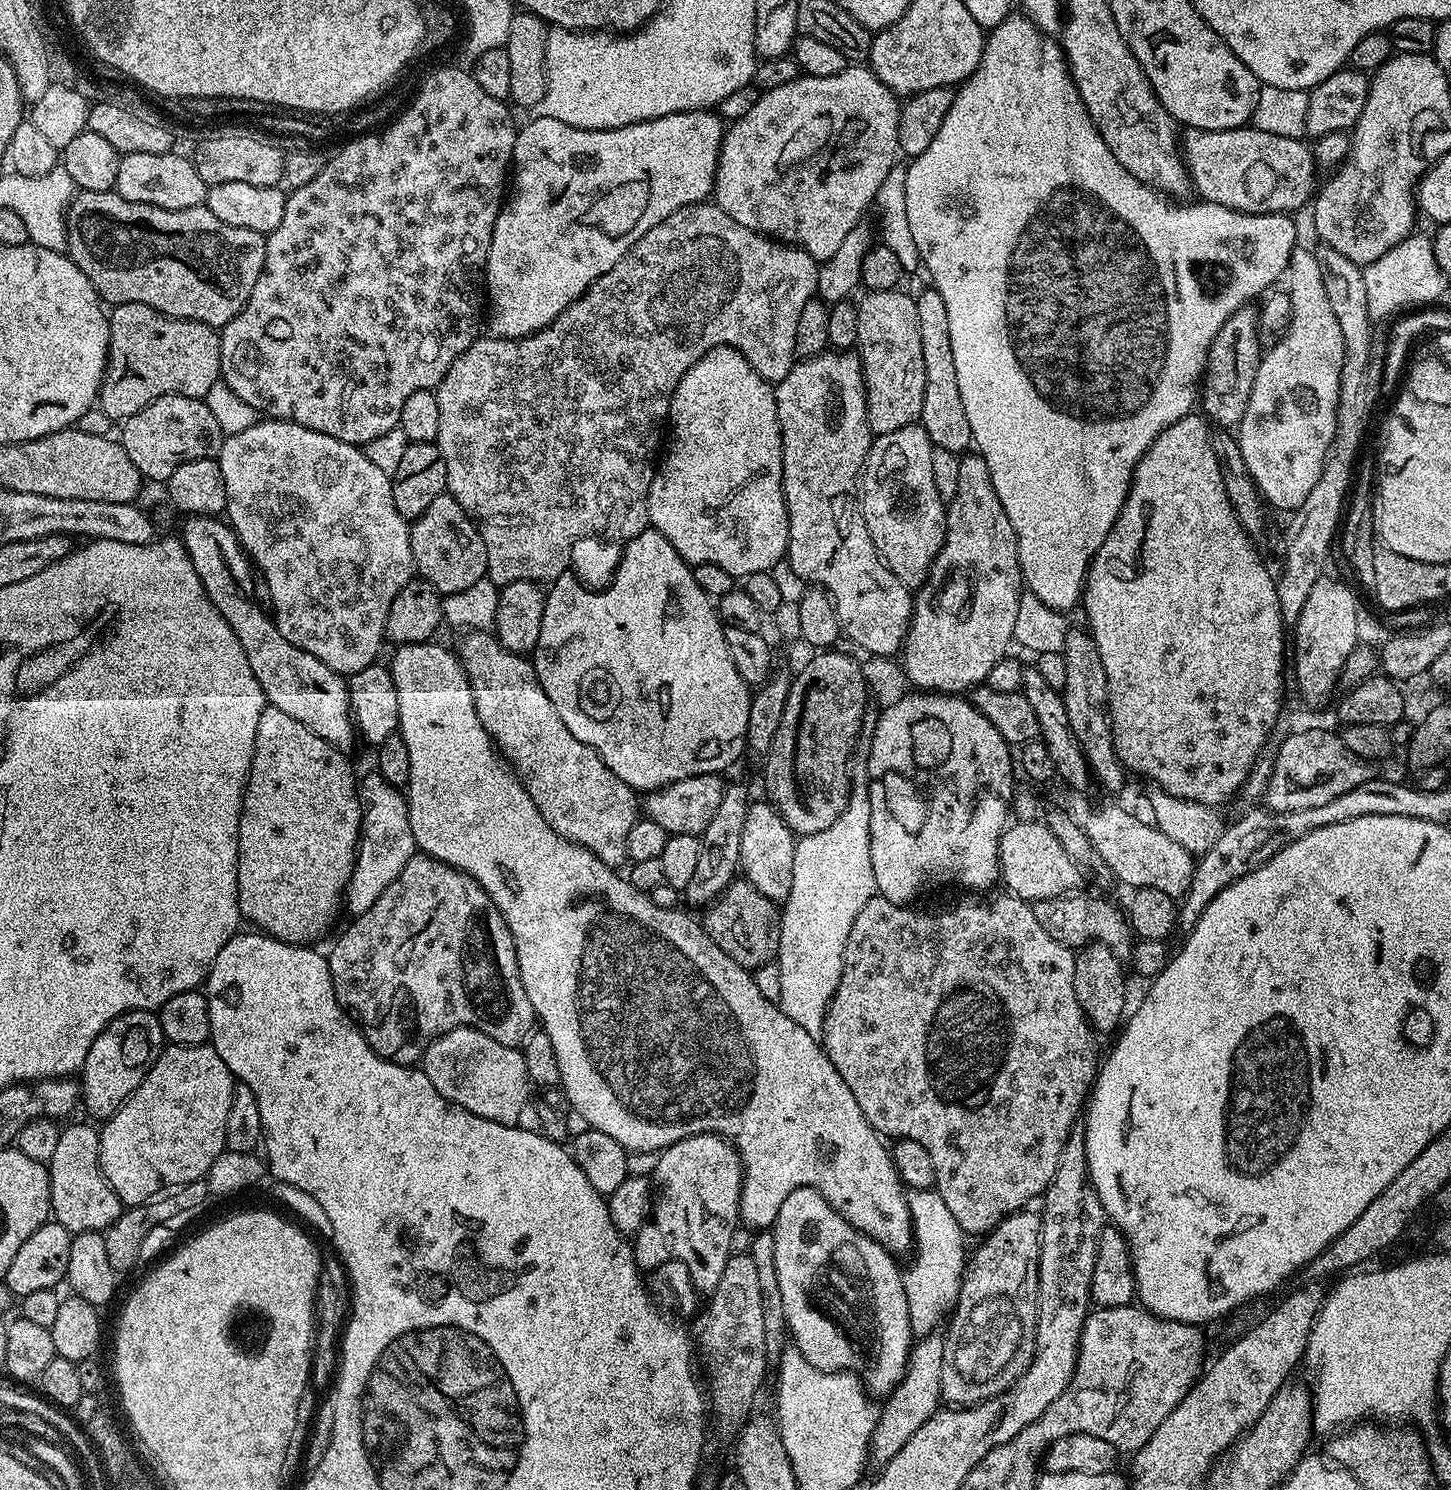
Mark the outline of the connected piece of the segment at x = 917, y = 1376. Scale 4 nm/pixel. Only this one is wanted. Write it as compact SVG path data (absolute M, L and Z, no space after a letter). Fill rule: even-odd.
M939 1331L932 1332L928 1336L921 1336L912 1345L912 1352L908 1355L908 1369L899 1384L892 1389L888 1400L878 1412L876 1429L872 1440L868 1443L868 1454L871 1463L877 1469L888 1465L890 1458L910 1442L914 1430L922 1426L941 1407L942 1397L942 1358L944 1357L944 1336Z

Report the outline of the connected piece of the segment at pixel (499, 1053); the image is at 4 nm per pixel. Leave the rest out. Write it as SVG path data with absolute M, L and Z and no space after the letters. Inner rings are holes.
M452 1028L442 1033L424 1052L422 1071L442 1098L470 1110L470 1114L478 1114L478 1118L490 1118L490 1122L516 1126L518 1114L530 1103L523 1051L502 1046L502 1042L494 1042L477 1028Z

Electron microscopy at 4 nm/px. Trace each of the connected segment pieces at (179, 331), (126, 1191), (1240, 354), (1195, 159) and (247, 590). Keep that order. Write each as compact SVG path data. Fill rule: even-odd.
M142 302L117 304L108 317L108 365L100 383L98 407L114 422L129 420L138 410L160 396L207 397L210 386L221 379L220 332L197 320L183 320L162 314Z
M211 1043L165 1047L146 1078L142 1078L138 1090L134 1090L128 1101L103 1121L99 1129L100 1168L114 1194L118 1194L121 1205L147 1204L165 1190L207 1177L210 1166L214 1166L214 1158L225 1151L226 1118L230 1118L230 1102L234 1098L236 1086L232 1071L226 1062L222 1062L222 1058L218 1058Z
M1245 306L1234 310L1234 314L1222 322L1222 330L1218 330L1214 342L1208 347L1208 360L1198 385L1199 407L1204 407L1203 415L1217 429L1232 430L1242 422L1250 402L1250 390L1254 390L1254 374L1258 374L1261 355L1257 309Z
M1253 126L1230 130L1184 128L1182 159L1201 201L1250 214L1296 214L1313 199L1318 165L1304 140L1270 134Z
M188 516L185 521L182 539L186 554L190 554L190 562L194 562L194 570L198 570L198 578L202 578L210 602L218 614L226 618L238 642L242 642L242 650L246 650L250 670L254 670L254 678L258 678L258 686L262 686L265 701L282 710L282 714L290 714L294 722L302 722L306 730L318 734L318 738L339 752L351 753L351 748L358 744L358 733L348 706L347 679L330 670L326 662L314 658L314 654L306 654L306 650L282 638L275 619L263 612L255 601L254 568L250 557L223 519Z

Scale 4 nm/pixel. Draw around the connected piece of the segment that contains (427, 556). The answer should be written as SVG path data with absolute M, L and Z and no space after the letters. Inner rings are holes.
M451 494L434 498L424 513L411 521L408 533L412 563L419 579L430 582L444 596L466 590L466 586L474 586L474 582L485 579L488 555L479 527Z

